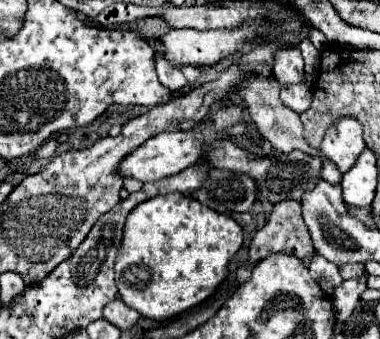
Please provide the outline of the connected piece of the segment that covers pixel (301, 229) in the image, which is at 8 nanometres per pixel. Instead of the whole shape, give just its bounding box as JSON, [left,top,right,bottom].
[249,199,315,263]

